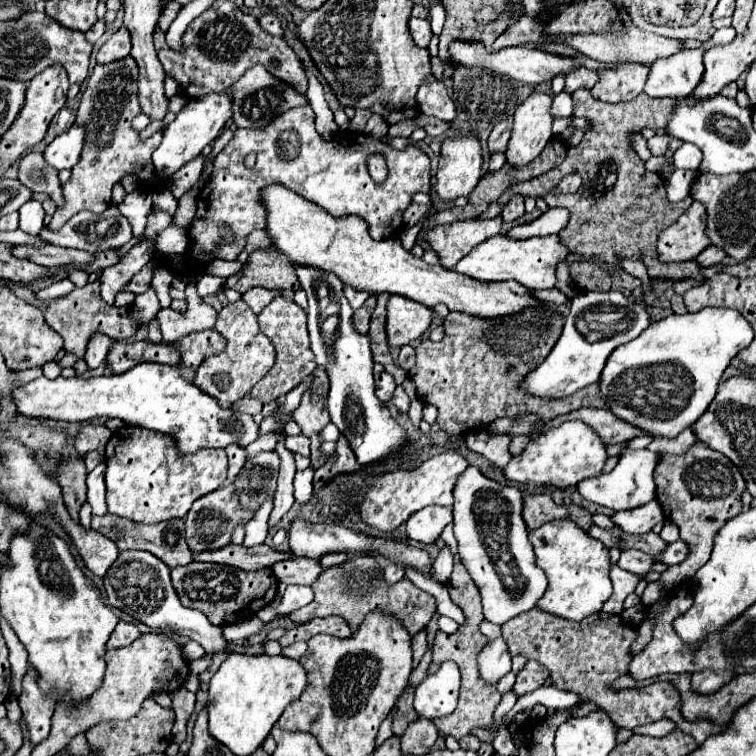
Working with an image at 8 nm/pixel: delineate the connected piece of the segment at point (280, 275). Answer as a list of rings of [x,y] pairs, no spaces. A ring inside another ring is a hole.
[[[260,251],[250,253],[236,285],[232,285],[232,287],[228,285],[228,289],[236,289],[238,293],[246,293],[252,287],[286,289],[286,291],[300,289],[294,267],[286,255],[260,253]]]

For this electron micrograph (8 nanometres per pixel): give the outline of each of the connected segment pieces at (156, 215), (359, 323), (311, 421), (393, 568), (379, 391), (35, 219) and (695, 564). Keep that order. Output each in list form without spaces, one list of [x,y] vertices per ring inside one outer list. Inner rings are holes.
[[[151,211],[147,219],[145,237],[154,242],[154,239],[160,230],[166,228],[171,223],[171,221],[172,217],[168,213],[163,211]]]
[[[372,295],[366,305],[362,305],[358,311],[354,311],[354,327],[358,333],[366,335],[368,333],[368,323],[370,323],[370,315],[374,311],[374,305],[376,305],[376,295]]]
[[[318,367],[314,371],[314,383],[304,393],[300,407],[294,411],[294,421],[300,425],[302,433],[310,439],[310,467],[318,469],[328,461],[328,455],[320,451],[322,429],[330,423],[330,413],[326,409],[328,397],[328,373]]]
[[[390,563],[386,569],[384,569],[384,579],[386,579],[386,583],[398,583],[400,579],[404,577],[404,567],[400,567],[400,565],[394,565],[394,563]]]
[[[380,373],[380,375],[376,375],[374,383],[376,383],[376,397],[378,397],[382,403],[388,403],[390,397],[392,397],[392,393],[394,393],[394,389],[396,389],[394,377],[388,375],[388,373]]]
[[[28,201],[20,207],[20,229],[28,235],[38,233],[44,227],[44,209],[38,201]]]
[[[694,443],[682,455],[658,457],[654,481],[656,481],[656,499],[662,505],[666,519],[678,525],[680,539],[688,545],[688,557],[682,563],[668,567],[658,581],[650,583],[644,589],[642,605],[646,607],[650,607],[654,601],[660,599],[660,587],[672,589],[684,579],[694,577],[694,573],[710,559],[710,545],[714,541],[718,525],[724,525],[726,519],[736,517],[742,511],[740,495],[746,491],[746,483],[738,467],[728,457],[702,443]]]

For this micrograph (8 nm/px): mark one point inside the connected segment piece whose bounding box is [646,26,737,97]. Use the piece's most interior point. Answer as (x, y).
(678, 75)

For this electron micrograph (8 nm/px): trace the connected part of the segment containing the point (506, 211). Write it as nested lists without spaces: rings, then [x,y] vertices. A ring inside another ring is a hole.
[[[512,197],[510,203],[502,209],[502,221],[516,221],[524,215],[524,199]]]

